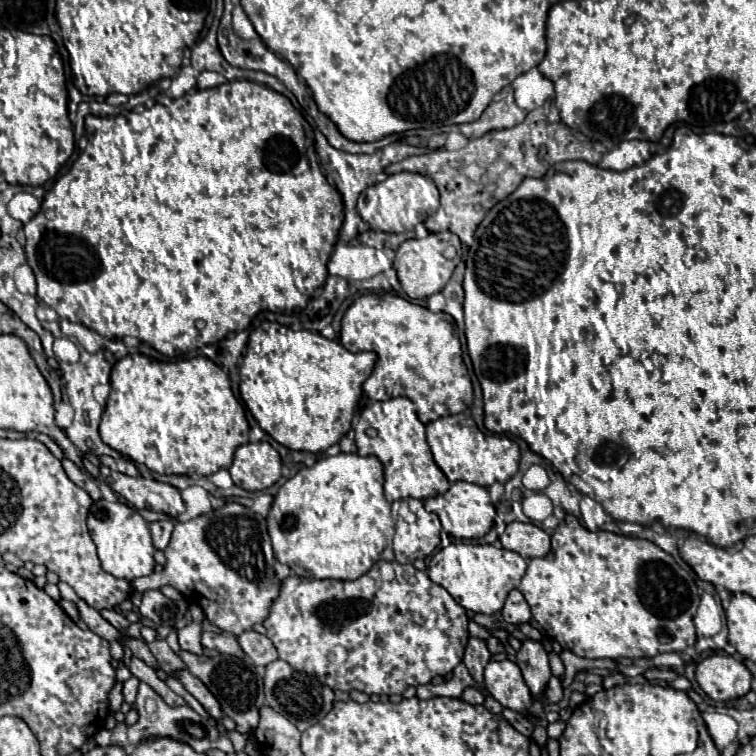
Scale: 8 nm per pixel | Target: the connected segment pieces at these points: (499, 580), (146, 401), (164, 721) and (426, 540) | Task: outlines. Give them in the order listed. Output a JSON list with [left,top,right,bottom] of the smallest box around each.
[[429,544,527,614],[99,354,249,476],[95,682,233,752],[391,498,441,564]]

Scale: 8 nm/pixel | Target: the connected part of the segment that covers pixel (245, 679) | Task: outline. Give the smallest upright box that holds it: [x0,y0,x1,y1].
[181,652,263,732]

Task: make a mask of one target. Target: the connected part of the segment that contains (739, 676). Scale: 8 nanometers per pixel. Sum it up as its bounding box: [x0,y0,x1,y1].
[695,654,753,702]

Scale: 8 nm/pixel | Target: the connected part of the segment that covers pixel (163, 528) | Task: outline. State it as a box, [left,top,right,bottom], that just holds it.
[151,520,173,550]

